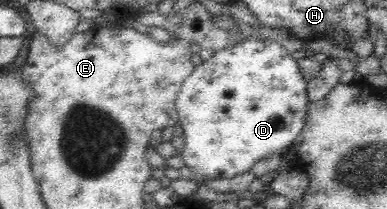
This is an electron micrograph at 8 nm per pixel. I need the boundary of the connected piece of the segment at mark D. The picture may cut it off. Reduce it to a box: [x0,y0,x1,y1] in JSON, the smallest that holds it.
[175,32,309,179]

